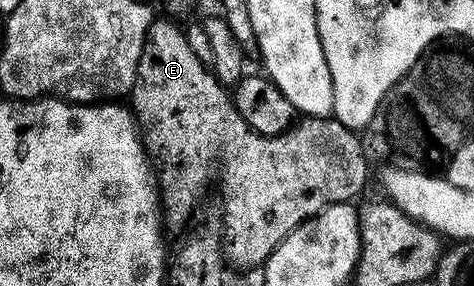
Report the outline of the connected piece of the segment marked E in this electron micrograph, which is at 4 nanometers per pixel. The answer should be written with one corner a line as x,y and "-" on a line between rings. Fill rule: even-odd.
158,16
148,28
146,43
140,52
140,64
136,68
134,88
128,98
142,144
156,167
160,209
167,223
189,219
195,213
194,205
202,189
213,180
214,173
218,173
218,186
222,189
220,215
225,257
229,261
231,258
238,266
261,267
270,259
271,252
300,224
329,206
355,201
354,197
366,186
368,159
363,139
333,116
299,117
293,126
276,136
256,132
240,116
211,67
192,52
183,27
175,24
169,17

